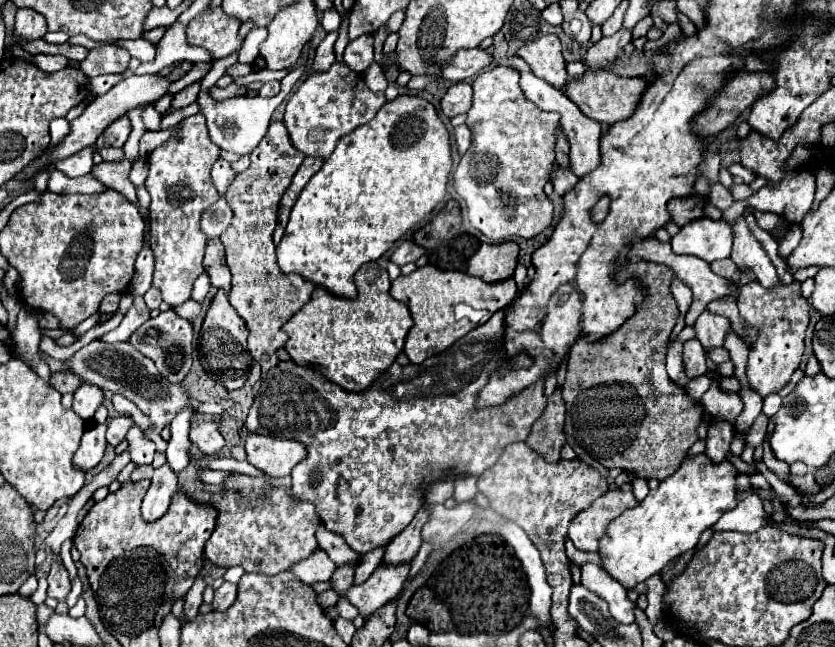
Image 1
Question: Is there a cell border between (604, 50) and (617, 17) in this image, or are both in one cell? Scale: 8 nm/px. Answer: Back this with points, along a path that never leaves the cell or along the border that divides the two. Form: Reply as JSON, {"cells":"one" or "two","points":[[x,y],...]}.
{"cells":"two","points":[[603,38],[610,37],[611,35],[613,35],[613,33],[616,33],[622,26]]}

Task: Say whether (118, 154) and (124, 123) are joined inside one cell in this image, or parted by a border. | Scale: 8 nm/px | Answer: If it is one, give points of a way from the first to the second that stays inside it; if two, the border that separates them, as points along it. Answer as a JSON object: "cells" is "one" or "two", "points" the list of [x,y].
{"cells":"two","points":[[95,147],[123,148]]}

